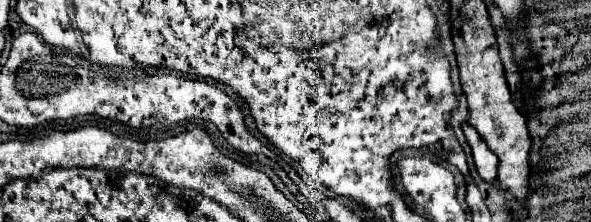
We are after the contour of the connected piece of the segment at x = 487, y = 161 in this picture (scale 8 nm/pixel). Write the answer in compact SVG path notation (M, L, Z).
M464 124L462 130L464 130L464 136L472 148L472 158L474 158L478 174L486 182L492 184L496 180L496 172L498 172L498 158L492 154L492 150L488 150L486 142L480 138L480 134L470 124Z

